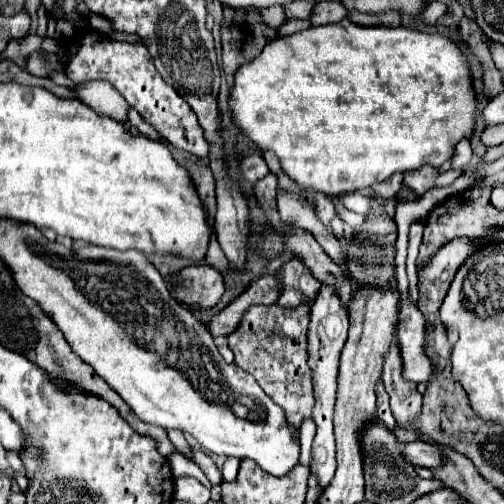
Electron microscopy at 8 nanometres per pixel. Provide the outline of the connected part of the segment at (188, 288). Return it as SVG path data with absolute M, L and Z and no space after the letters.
M189 265L181 269L175 287L171 289L173 299L193 305L195 309L217 305L223 291L223 275L209 265Z

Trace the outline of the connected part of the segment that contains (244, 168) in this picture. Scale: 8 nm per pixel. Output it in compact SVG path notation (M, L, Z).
M257 151L257 153L253 153L253 155L245 157L245 159L241 159L239 171L241 171L241 177L243 177L243 181L253 185L255 181L263 179L263 177L269 173L269 167L267 167L267 163L263 161L261 153Z

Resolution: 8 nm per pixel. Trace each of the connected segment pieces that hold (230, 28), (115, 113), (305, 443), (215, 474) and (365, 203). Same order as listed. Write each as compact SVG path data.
M223 9L223 65L227 73L227 83L231 85L231 73L239 63L255 57L267 41L275 39L275 29L267 27L257 9Z
M87 81L87 83L79 83L75 85L75 93L77 97L87 103L97 115L107 115L115 121L119 121L121 125L129 123L129 103L121 97L121 93L111 87L111 83L107 81Z
M304 419L299 430L299 442L300 442L300 459L299 463L309 466L311 461L311 447L313 438L316 432L316 425L313 419Z
M195 451L191 459L193 459L201 469L203 469L203 473L207 475L207 479L209 479L213 485L219 485L219 483L223 481L219 467L215 465L215 461L213 461L209 455L205 455L203 451Z
M347 193L343 197L343 205L349 209L349 211L355 211L355 213L361 213L361 215L367 215L371 211L371 201L367 197L363 197L361 193Z

